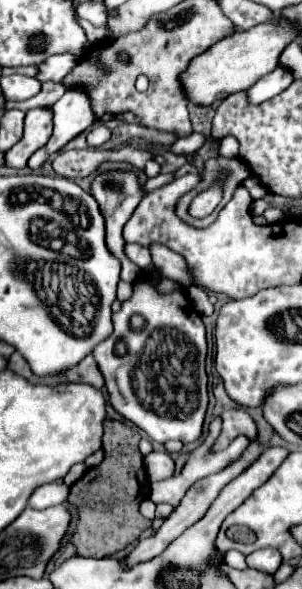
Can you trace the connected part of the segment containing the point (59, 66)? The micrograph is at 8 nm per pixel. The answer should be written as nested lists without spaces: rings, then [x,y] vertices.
[[[55,54],[49,56],[43,64],[37,66],[37,74],[35,78],[39,82],[61,82],[63,76],[75,66],[77,58],[71,54]]]

